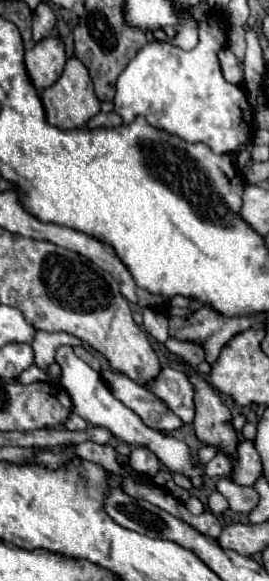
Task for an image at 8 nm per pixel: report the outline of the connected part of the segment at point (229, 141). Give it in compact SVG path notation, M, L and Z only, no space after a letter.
M198 22L198 46L190 52L170 44L168 40L152 40L140 48L134 60L126 66L126 70L118 76L116 82L116 96L114 96L114 112L118 112L124 124L130 124L136 116L144 116L154 128L162 128L170 134L180 136L186 142L204 142L216 154L232 154L242 144L252 138L252 128L244 118L246 106L246 92L240 86L226 82L218 52L226 46L226 30L218 24Z

